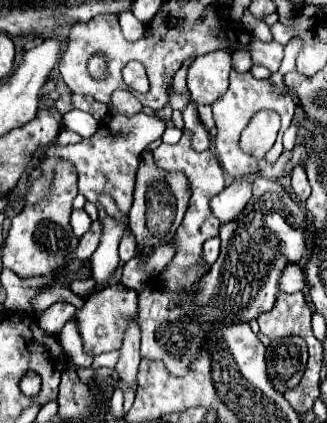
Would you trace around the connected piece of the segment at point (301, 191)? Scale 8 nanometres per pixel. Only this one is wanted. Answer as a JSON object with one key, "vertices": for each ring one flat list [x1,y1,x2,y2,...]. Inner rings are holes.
{"vertices":[[296,166,296,168,292,170,292,188,294,188,294,194,298,196,300,202,308,200,308,196,310,196,310,184,308,184,304,166]]}

